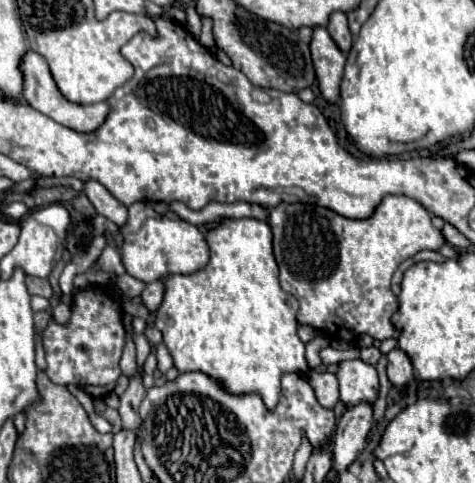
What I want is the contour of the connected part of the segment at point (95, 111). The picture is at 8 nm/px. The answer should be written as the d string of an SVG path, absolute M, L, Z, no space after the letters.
M27 51L27 55L23 57L23 75L25 75L25 93L23 93L25 101L33 109L41 111L43 115L51 117L53 121L57 121L57 123L61 123L61 125L65 125L65 127L69 127L69 129L73 129L77 133L93 133L95 129L99 129L103 125L103 121L109 115L109 103L105 103L105 101L95 103L95 105L77 105L77 103L67 101L59 93L53 77L51 77L47 61L41 55L37 55L35 51Z

